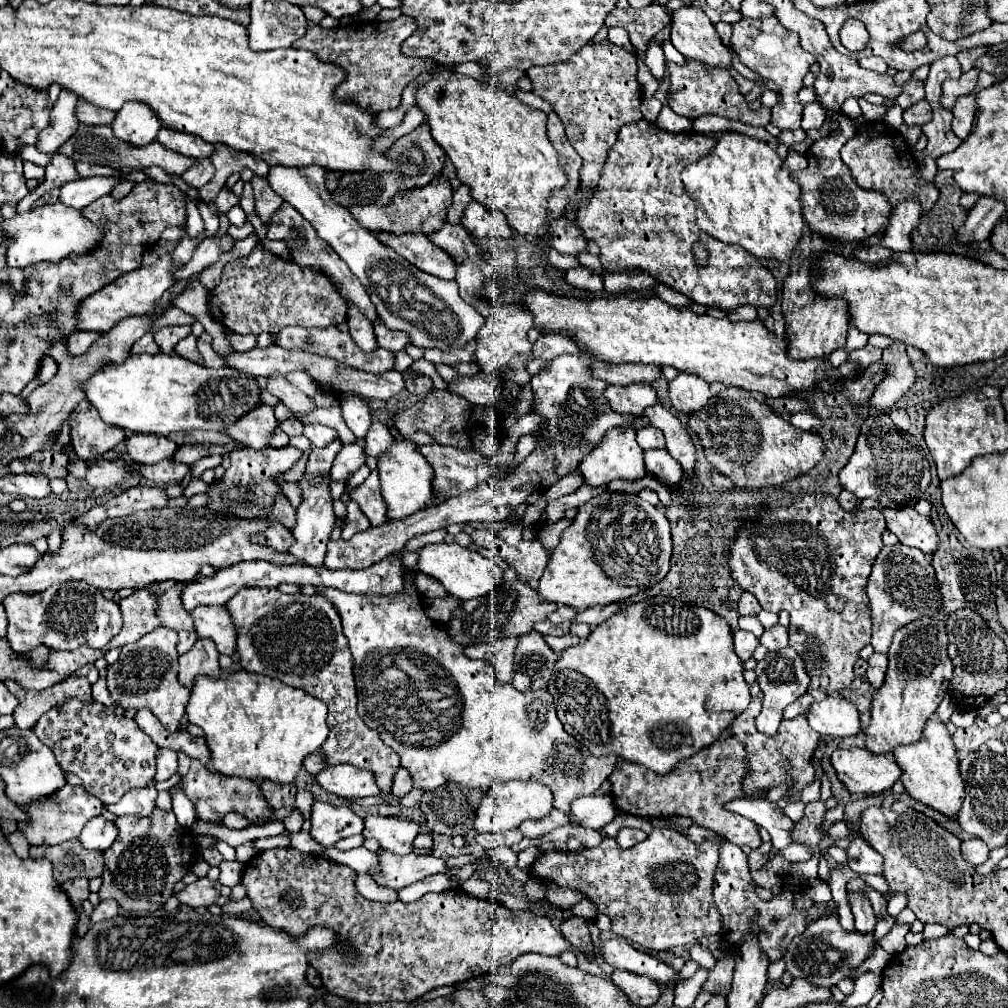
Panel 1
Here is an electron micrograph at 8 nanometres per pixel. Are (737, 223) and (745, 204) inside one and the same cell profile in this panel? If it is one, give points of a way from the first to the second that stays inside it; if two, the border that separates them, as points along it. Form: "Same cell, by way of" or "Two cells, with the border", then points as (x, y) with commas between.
Same cell, by way of (735, 212)

